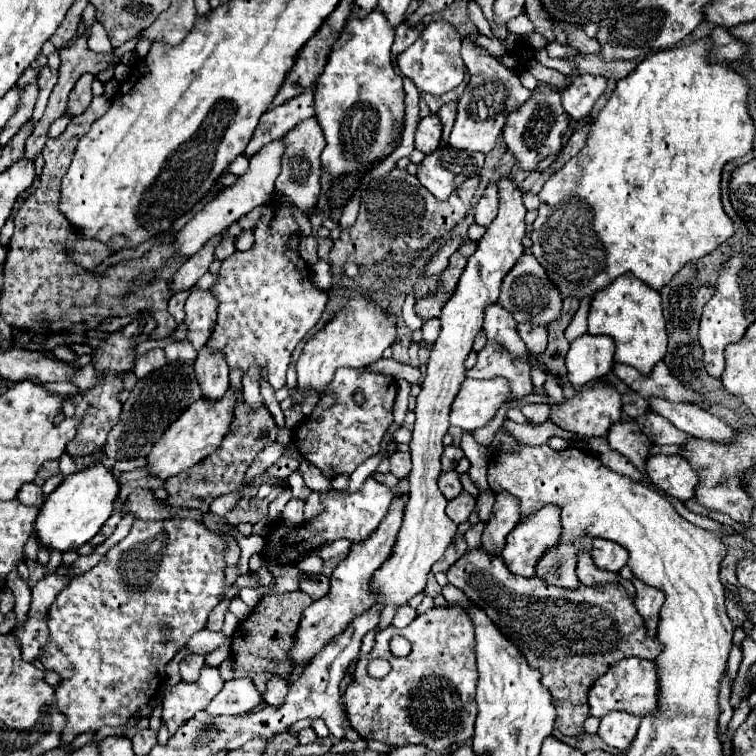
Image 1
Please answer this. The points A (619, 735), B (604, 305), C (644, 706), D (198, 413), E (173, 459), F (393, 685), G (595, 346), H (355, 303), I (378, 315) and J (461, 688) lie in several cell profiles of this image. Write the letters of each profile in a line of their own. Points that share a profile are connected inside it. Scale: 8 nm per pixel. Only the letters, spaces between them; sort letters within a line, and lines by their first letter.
A
B
C
D E
F J
G
H I

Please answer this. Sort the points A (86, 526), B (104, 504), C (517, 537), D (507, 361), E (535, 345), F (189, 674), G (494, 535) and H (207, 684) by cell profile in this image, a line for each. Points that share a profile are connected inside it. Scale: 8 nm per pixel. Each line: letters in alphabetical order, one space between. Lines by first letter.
A B
C
D
E
F
G
H

